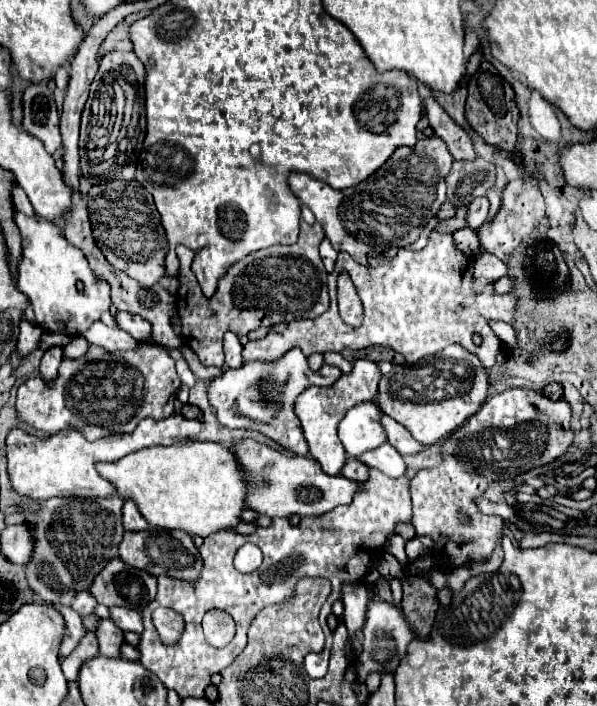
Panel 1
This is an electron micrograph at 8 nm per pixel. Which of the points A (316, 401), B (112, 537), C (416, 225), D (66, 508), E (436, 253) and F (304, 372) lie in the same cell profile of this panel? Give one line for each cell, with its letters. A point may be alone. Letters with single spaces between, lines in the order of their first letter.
A
B D
C
E
F

